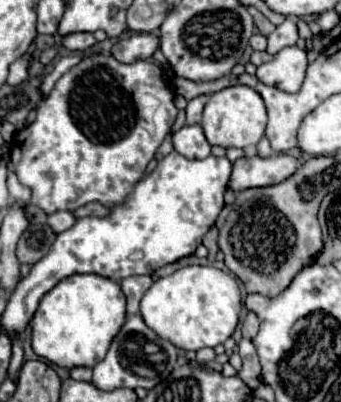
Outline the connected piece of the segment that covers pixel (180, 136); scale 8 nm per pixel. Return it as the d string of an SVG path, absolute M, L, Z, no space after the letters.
M184 125L172 135L172 145L188 159L206 159L210 155L210 143L206 141L200 125Z

